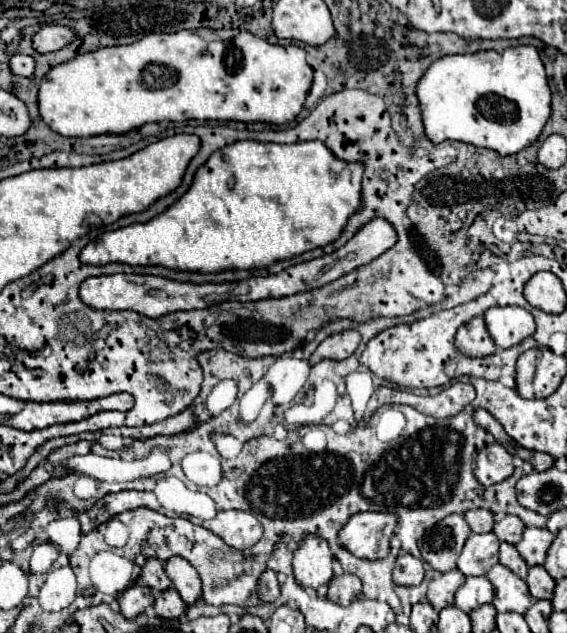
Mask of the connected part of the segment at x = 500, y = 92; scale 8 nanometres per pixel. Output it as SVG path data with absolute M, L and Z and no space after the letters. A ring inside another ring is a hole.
M509 47L501 53L487 49L477 53L457 53L457 55L445 55L437 61L433 61L427 71L417 81L417 99L421 109L421 119L425 127L425 135L433 143L441 141L463 141L471 143L475 147L487 147L497 151L499 155L513 155L527 145L531 145L545 121L551 113L551 91L547 85L547 75L543 69L543 63L539 59L539 53L535 47Z

